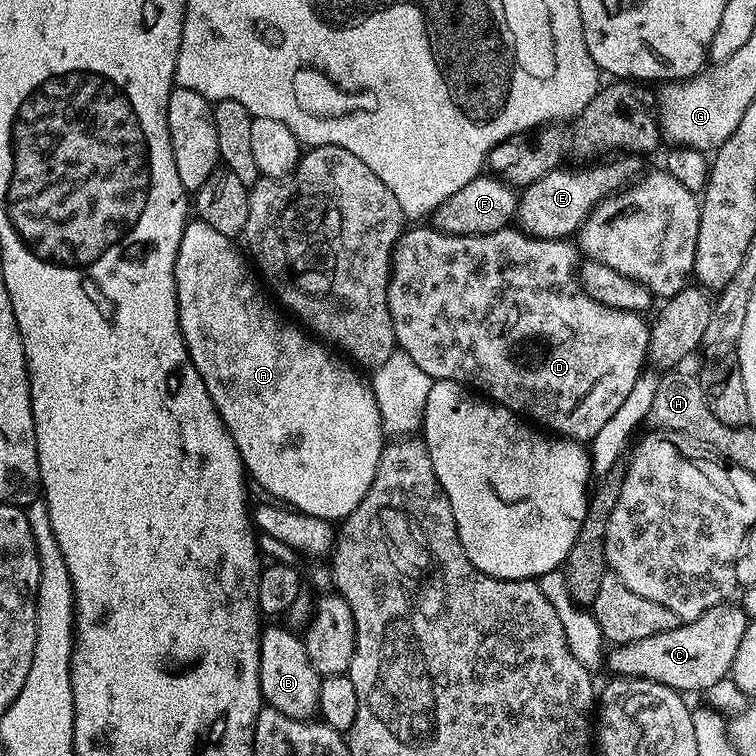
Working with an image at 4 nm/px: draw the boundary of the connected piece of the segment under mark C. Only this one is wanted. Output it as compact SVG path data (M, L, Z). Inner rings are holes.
M732 603L710 606L706 614L677 623L675 628L665 632L650 634L650 638L638 638L638 642L615 645L607 653L606 668L608 664L609 670L617 677L653 680L681 694L707 693L731 671L738 642L748 629L749 613L739 603Z

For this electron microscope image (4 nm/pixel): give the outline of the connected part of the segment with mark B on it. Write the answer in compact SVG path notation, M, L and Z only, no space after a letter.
M268 627L261 631L258 678L260 695L267 707L294 720L308 720L316 712L316 695L320 689L321 677L308 663L304 641L297 633L295 636L284 628Z

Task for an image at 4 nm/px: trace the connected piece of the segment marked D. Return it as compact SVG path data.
M431 226L411 228L401 235L390 253L387 305L389 317L392 319L395 347L405 352L409 360L414 362L414 366L418 366L418 370L422 370L433 380L453 380L456 384L465 385L491 403L515 412L517 417L527 418L533 425L557 437L577 442L591 441L592 437L598 434L598 430L602 430L602 426L610 422L614 410L618 410L618 406L626 402L630 390L634 390L634 382L640 376L644 366L642 364L644 360L646 362L650 348L649 321L639 312L607 308L578 287L577 272L582 256L571 239L543 240L537 236L527 236L512 226L485 236L451 236L438 232Z

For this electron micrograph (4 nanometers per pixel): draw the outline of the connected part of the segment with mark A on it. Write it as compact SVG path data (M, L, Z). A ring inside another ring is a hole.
M199 218L189 219L184 225L184 233L180 239L174 266L174 282L176 283L176 317L180 323L180 333L184 339L188 356L210 394L216 412L228 428L230 438L238 450L245 473L250 477L251 483L253 480L262 491L272 495L269 497L273 501L283 502L289 509L305 512L319 520L342 522L356 509L358 502L362 502L362 498L370 490L370 486L374 482L376 467L380 461L380 451L383 450L386 443L386 433L380 423L380 411L376 405L376 397L372 395L371 387L365 381L364 384L360 381L360 376L356 373L359 371L355 367L349 366L343 359L333 355L323 343L317 342L311 335L301 331L299 327L291 328L288 324L279 324L272 316L263 316L254 305L248 304L248 268L244 265L245 257L242 252L242 257L240 257L239 250L232 244L235 243L229 237L218 234L218 230L214 230L212 226L202 222Z

